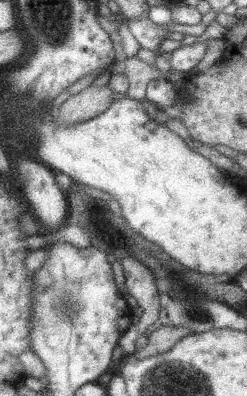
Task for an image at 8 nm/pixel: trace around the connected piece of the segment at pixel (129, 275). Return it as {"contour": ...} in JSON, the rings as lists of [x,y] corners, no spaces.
{"contour":[[[128,257],[122,261],[122,269],[125,275],[125,286],[128,288],[128,293],[136,299],[140,313],[138,324],[131,325],[130,329],[123,333],[128,341],[120,341],[124,355],[132,356],[137,352],[136,340],[159,319],[160,291],[152,271],[142,263]]]}

